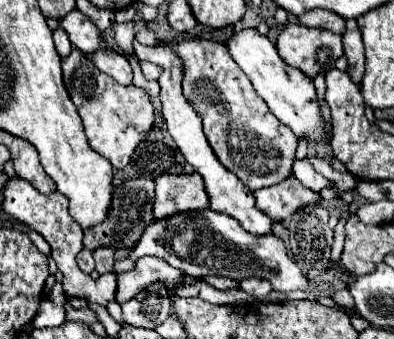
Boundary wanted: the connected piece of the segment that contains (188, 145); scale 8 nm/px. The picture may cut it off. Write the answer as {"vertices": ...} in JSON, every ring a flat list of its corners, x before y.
{"vertices":[[138,41,133,42,134,51,138,57,142,57,144,61,152,61,152,63,160,63,162,65,162,75,158,79,160,87,162,87,162,93,160,93,160,101,162,101,162,115,166,119,166,125,168,125,168,133,172,135,172,139,176,141,178,149,182,151,186,163,194,165,194,169,202,175,204,179,204,185,206,185,206,193,210,197,210,209,212,211,218,211,218,213,224,213,224,215,230,215,234,217,246,231,254,233,254,235,264,235,264,233,270,233,272,229,272,219,268,219,262,211,256,209,256,203,254,203,254,195,252,191,240,181,236,179,214,155,212,147,208,145,204,133,202,133,202,121,200,117,194,113,192,107,188,107,188,101,184,99,182,95,182,63,180,59,176,57,176,53,172,53,168,47,144,47,140,45]]}

